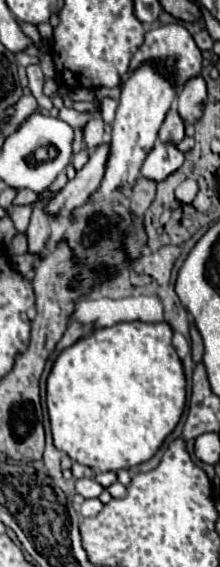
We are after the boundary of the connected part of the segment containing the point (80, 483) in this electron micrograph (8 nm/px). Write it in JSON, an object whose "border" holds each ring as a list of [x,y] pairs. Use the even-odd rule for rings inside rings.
{"border":[[[79,478],[79,480],[75,480],[75,490],[83,498],[97,498],[103,492],[103,486],[99,482],[95,482],[93,478]]]}

